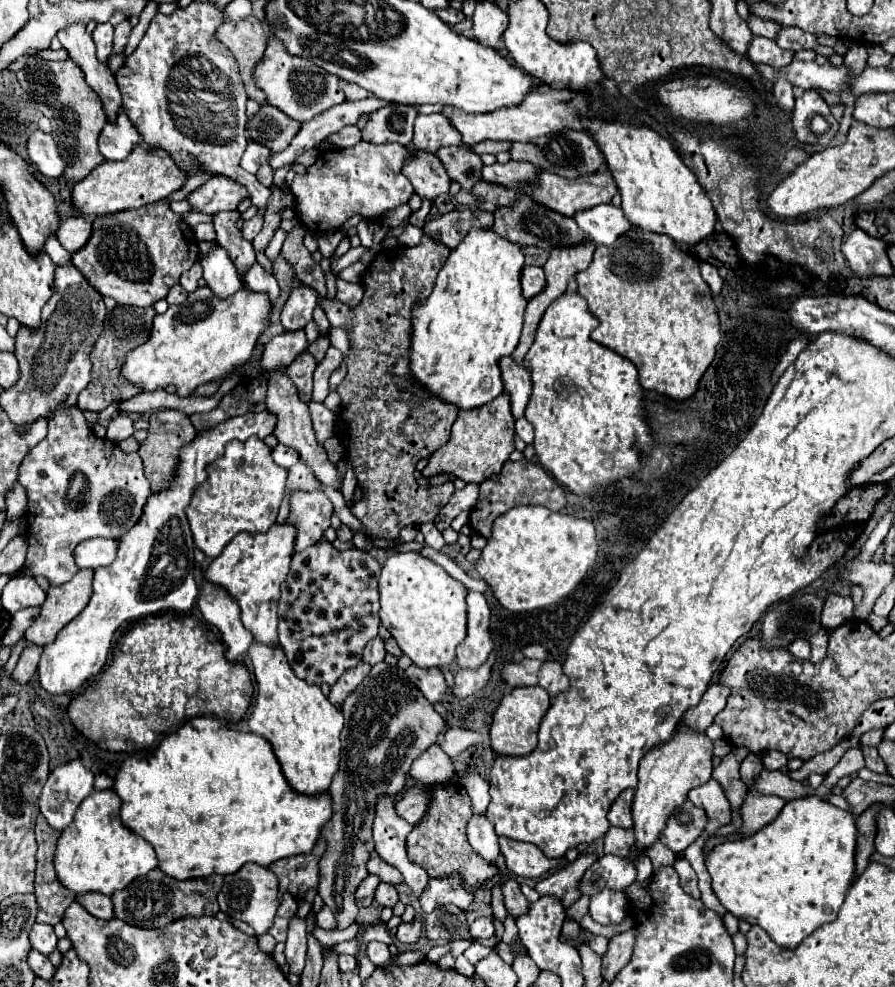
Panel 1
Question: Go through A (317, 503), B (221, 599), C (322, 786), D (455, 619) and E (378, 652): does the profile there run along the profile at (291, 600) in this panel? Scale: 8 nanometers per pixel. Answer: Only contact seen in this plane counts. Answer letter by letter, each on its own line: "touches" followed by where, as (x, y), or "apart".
A: touches (309, 546)
B: apart
C: touches (293, 670)
D: touches (378, 595)
E: touches (365, 647)

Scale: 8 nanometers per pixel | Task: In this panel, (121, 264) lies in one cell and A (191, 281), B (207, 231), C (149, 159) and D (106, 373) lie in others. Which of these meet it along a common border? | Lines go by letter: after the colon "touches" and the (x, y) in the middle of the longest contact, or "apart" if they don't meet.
A: touches (187, 270)
B: touches (194, 235)
C: touches (129, 209)
D: touches (135, 306)

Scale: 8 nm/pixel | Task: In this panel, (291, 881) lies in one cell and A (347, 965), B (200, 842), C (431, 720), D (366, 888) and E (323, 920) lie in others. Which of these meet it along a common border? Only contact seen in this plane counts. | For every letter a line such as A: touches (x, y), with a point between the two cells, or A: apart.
A: apart
B: touches (295, 854)
C: touches (321, 859)
D: apart
E: apart

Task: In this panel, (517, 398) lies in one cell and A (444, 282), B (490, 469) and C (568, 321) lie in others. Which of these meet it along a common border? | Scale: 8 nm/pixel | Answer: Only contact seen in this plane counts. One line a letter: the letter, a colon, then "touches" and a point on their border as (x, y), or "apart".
A: touches (500, 373)
B: touches (509, 405)
C: touches (530, 387)

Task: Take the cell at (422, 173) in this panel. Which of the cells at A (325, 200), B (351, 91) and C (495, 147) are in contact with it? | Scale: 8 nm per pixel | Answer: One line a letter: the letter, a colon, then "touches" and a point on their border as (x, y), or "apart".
A: touches (405, 175)
B: apart
C: apart

